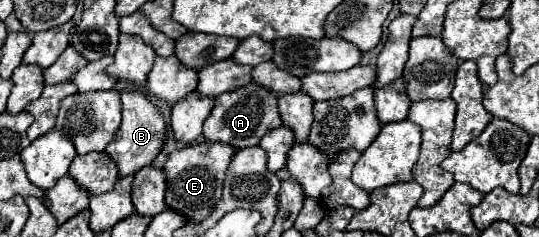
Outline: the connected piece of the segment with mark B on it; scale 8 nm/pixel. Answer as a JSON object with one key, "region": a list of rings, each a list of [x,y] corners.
{"region":[[[121,91],[121,105],[123,105],[123,123],[117,137],[107,145],[105,153],[113,157],[113,161],[117,163],[119,177],[127,177],[151,165],[153,159],[159,155],[165,137],[165,121],[157,111],[157,107],[139,91]]]}

